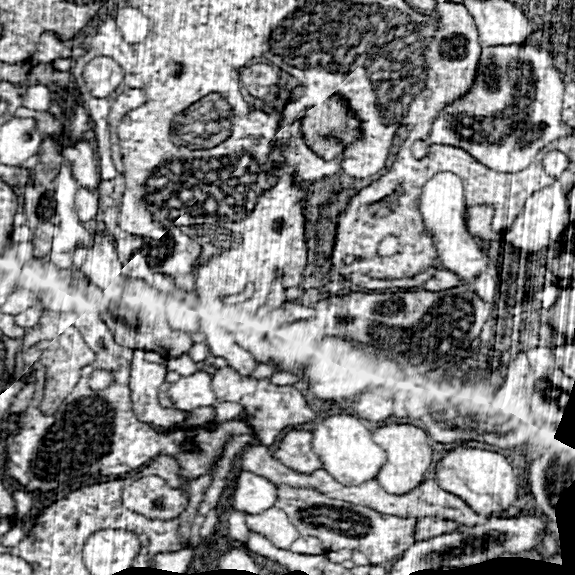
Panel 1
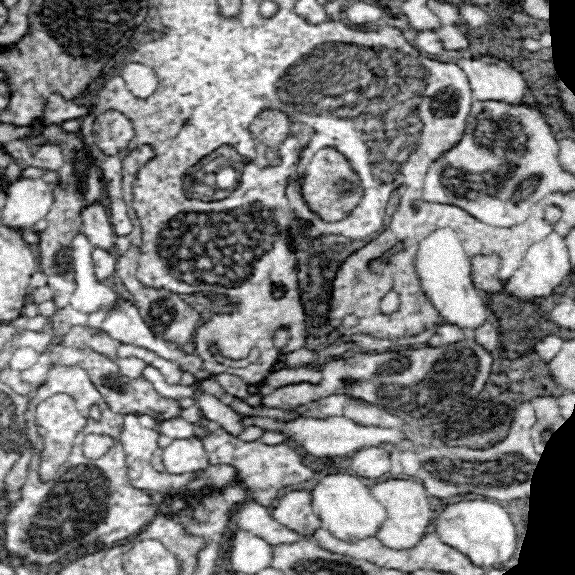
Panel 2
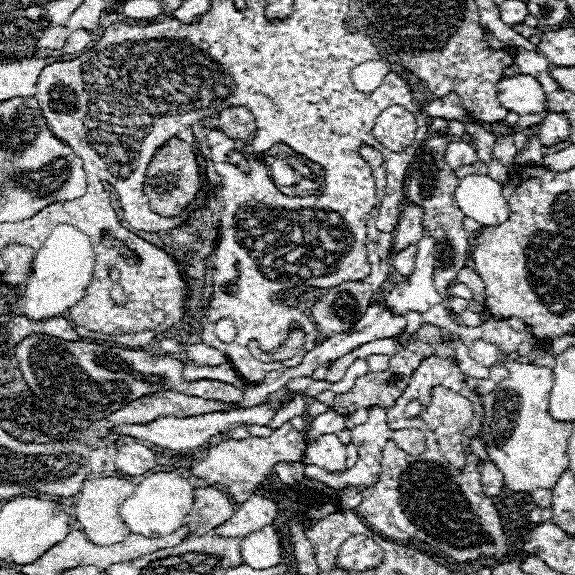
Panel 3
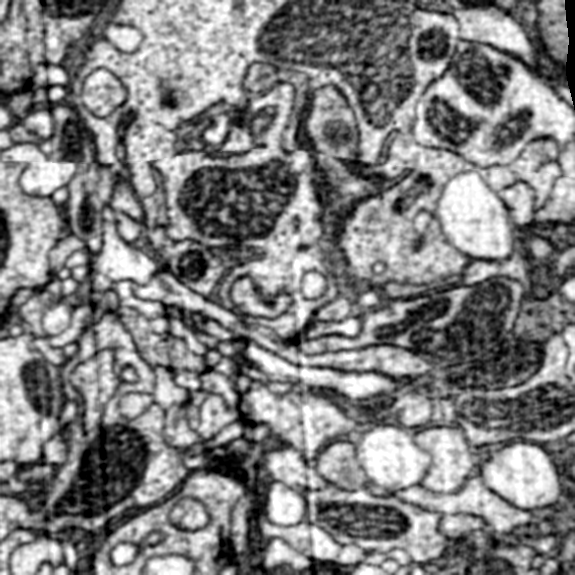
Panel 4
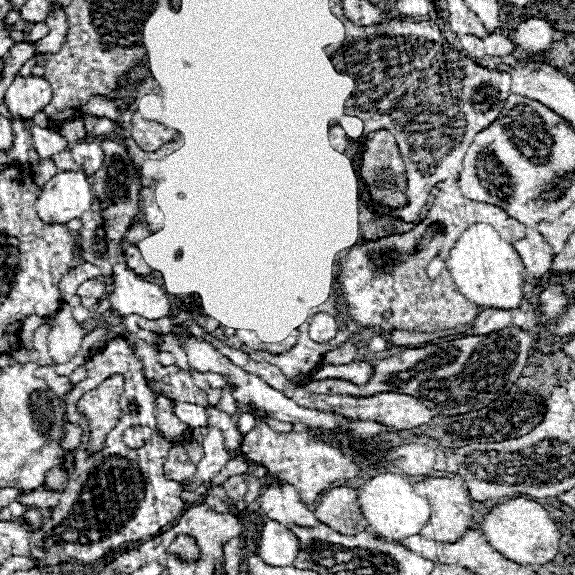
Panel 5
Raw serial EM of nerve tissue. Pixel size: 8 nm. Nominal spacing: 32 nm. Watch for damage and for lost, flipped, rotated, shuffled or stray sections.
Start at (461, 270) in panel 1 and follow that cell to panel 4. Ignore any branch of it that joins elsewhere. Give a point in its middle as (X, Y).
(476, 220)

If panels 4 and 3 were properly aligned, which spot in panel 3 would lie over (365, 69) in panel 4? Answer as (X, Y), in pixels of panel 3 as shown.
(131, 120)

